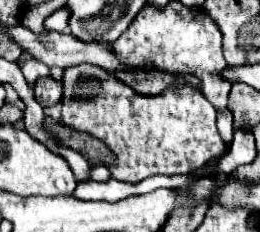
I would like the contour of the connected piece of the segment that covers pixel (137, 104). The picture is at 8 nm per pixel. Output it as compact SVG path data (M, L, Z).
M78 64L78 66L66 68L62 84L64 84L62 122L76 130L90 132L92 136L108 142L108 146L112 148L112 152L118 158L114 164L108 164L112 178L116 178L116 180L136 184L154 174L164 174L164 176L188 174L188 172L200 168L202 164L206 164L210 158L218 158L218 156L226 154L226 144L220 138L218 128L216 128L216 110L202 96L202 92L198 88L194 88L192 84L186 84L186 82L176 84L174 82L172 86L168 86L168 90L164 90L158 96L144 96L144 94L134 92L130 86L122 84L110 72L106 72L98 66L90 66L90 64Z

